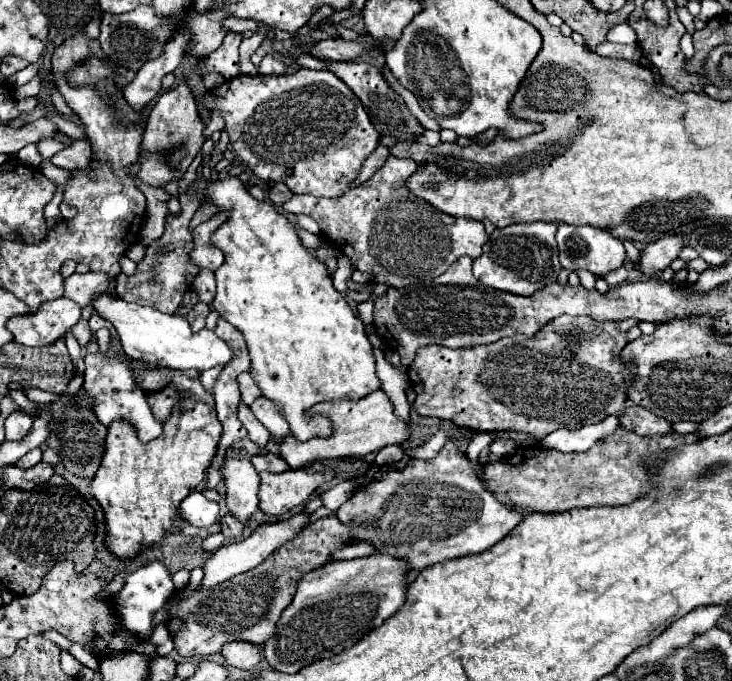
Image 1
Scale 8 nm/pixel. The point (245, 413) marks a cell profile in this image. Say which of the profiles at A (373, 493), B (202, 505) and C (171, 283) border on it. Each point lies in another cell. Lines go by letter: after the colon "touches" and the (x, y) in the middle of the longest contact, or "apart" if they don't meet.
A: apart
B: apart
C: apart

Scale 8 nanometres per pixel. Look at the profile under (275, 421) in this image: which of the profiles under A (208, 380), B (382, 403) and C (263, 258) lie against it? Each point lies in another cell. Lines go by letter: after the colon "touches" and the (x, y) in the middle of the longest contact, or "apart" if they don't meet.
A: apart
B: touches (282, 435)
C: touches (279, 409)

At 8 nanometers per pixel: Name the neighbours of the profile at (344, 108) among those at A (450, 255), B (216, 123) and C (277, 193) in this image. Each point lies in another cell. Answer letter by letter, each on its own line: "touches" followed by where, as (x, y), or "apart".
A: touches (324, 197)
B: touches (221, 116)
C: touches (286, 186)

